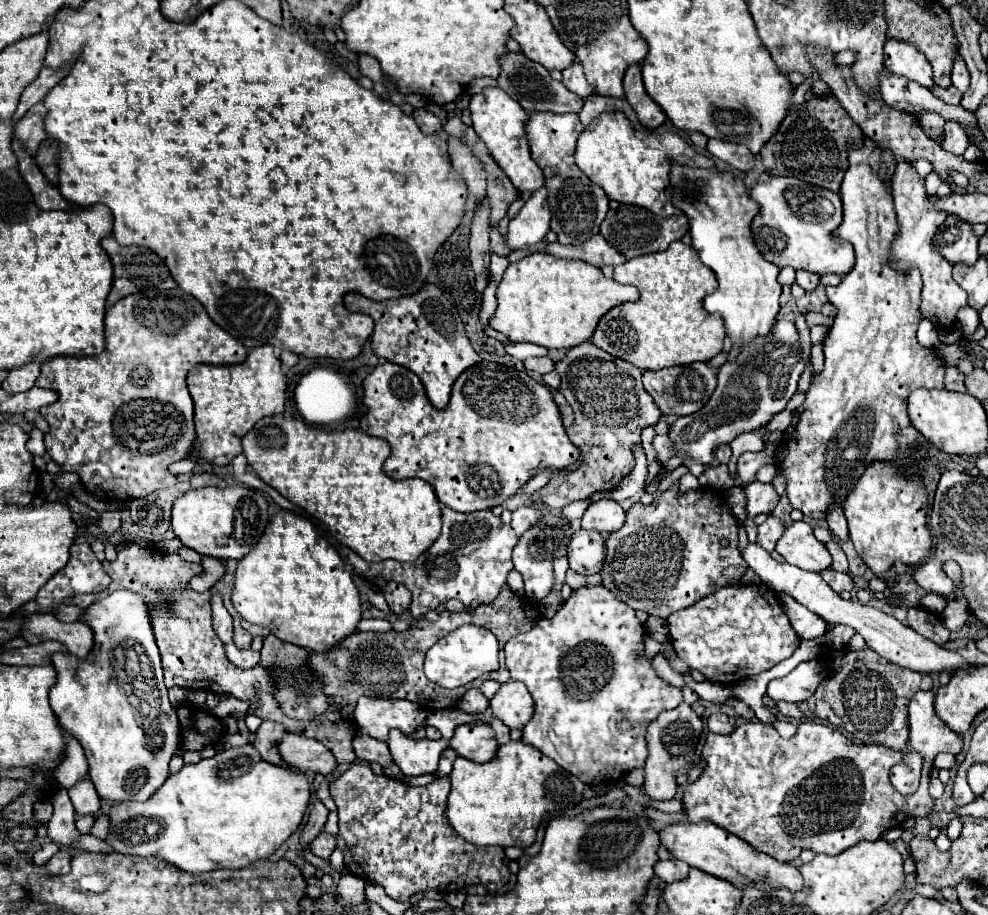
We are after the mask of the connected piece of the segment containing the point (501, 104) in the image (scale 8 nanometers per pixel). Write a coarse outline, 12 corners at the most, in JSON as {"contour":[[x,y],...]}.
{"contour":[[499,87],[471,99],[475,133],[519,191],[543,187],[529,117]]}

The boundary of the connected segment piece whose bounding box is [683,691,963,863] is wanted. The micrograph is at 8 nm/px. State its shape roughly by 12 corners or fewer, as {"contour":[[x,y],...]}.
{"contour":[[933,691],[909,703],[921,785],[903,753],[801,723],[709,733],[683,795],[785,863],[839,855],[925,817],[933,759],[961,735]]}

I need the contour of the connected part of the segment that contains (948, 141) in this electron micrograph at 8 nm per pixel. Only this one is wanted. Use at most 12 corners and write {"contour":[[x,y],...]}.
{"contour":[[955,121],[945,123],[943,149],[963,155],[971,145],[963,127]]}

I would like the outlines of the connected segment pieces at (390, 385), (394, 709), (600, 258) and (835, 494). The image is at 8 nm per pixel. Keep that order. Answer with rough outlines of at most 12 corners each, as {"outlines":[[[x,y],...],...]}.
{"outlines":[[[481,361],[437,411],[409,369],[363,381],[391,479],[493,509],[581,451],[549,387]],[[361,697],[357,727],[387,741],[397,729],[411,735],[427,711],[405,699]],[[601,235],[577,245],[547,243],[553,257],[581,259],[595,267],[625,263]],[[849,147],[825,369],[779,473],[825,519],[871,461],[925,475],[921,273],[891,267],[895,155]]]}

